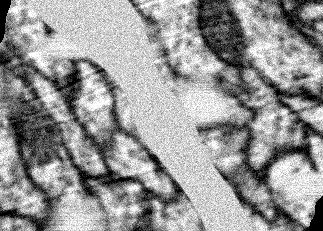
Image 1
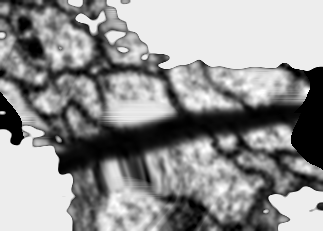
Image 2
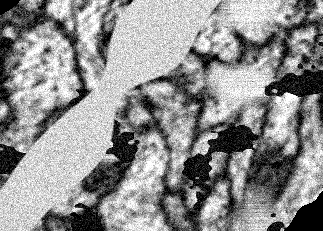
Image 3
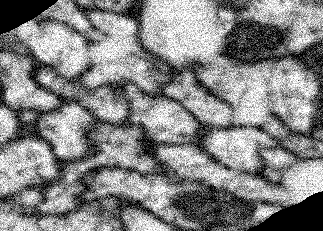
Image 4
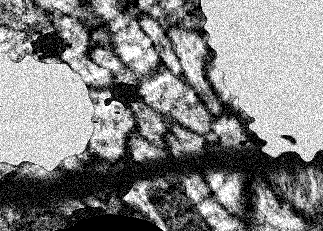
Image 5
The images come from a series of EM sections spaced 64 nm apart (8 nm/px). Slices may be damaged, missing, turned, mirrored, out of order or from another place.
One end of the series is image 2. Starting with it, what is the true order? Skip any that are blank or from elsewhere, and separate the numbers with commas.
2, 5, 4, 1, 3

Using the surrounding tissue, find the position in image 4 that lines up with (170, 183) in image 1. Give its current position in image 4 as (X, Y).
(89, 121)

